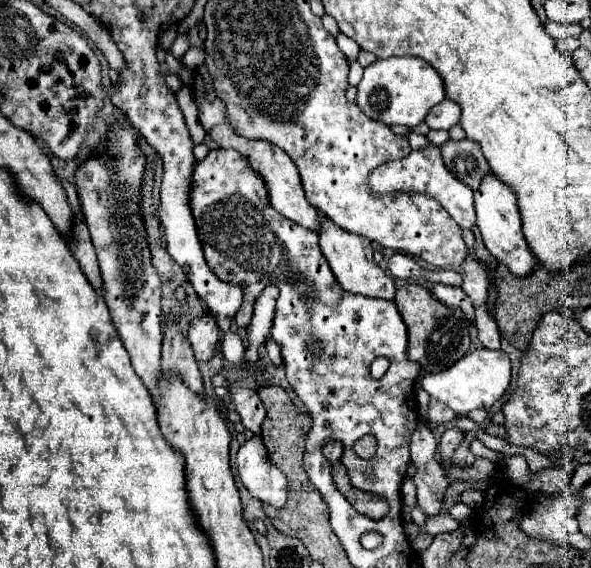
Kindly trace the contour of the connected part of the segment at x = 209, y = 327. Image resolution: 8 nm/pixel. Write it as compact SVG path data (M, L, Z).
M203 315L191 321L189 333L187 333L189 343L193 345L195 357L199 361L211 361L219 347L219 327L211 315Z

